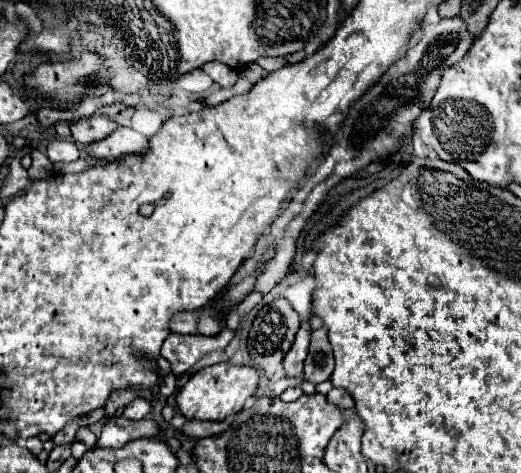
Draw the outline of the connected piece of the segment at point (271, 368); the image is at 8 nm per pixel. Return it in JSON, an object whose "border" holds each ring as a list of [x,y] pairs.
{"border":[[[277,296],[269,304],[259,306],[257,316],[253,318],[251,330],[249,330],[249,336],[247,336],[247,352],[253,358],[253,364],[265,372],[267,380],[275,382],[275,380],[285,376],[281,362],[285,358],[285,352],[289,352],[289,348],[295,340],[299,324],[301,324],[299,314],[293,310],[293,306],[283,296]]]}

